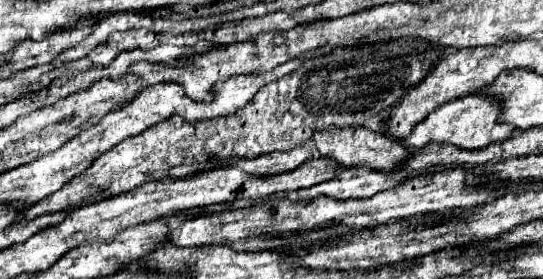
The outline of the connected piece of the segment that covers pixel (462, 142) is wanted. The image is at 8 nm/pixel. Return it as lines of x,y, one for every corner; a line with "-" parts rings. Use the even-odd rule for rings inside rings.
465,96
465,98
455,98
439,108
435,108
425,120
415,124
411,134
407,138
401,138
401,144
421,150
429,144
451,144
457,148
465,150
483,150
493,142
505,140
513,134
513,126
509,124
499,124
497,120
497,100
491,96

